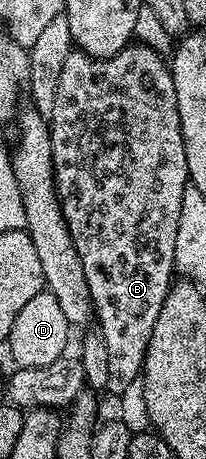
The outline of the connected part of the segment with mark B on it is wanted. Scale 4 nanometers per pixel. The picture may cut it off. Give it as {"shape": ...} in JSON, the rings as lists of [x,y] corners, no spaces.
{"shape":[[[124,47],[106,59],[96,59],[87,53],[74,50],[63,61],[63,73],[59,77],[59,89],[55,93],[53,112],[47,116],[49,136],[53,142],[53,172],[57,180],[57,198],[61,200],[61,212],[65,218],[67,229],[73,238],[75,249],[79,253],[79,261],[83,265],[83,273],[87,277],[87,285],[91,293],[91,301],[95,308],[95,323],[106,342],[108,354],[108,370],[110,381],[108,390],[114,393],[126,391],[132,383],[142,378],[145,369],[145,354],[151,341],[151,333],[155,329],[155,321],[159,321],[159,309],[163,309],[163,301],[167,301],[169,289],[175,282],[175,233],[179,233],[179,209],[183,209],[183,193],[190,186],[189,170],[187,169],[187,153],[183,141],[183,129],[179,121],[179,109],[175,97],[175,81],[170,64],[157,51],[149,47]]]}

